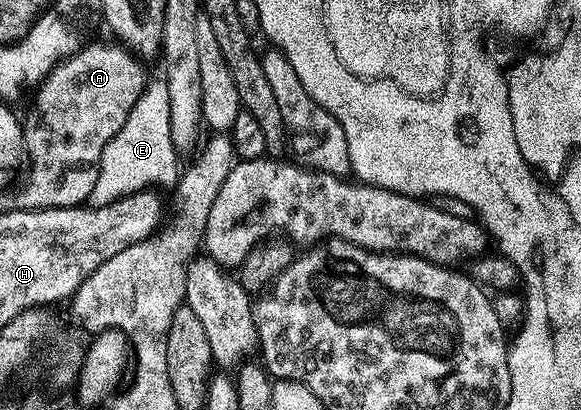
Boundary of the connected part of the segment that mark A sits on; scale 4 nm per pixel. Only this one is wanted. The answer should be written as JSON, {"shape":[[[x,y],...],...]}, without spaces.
{"shape":[[[94,43],[86,44],[77,53],[72,53],[70,57],[65,58],[64,61],[60,61],[59,64],[45,76],[45,80],[36,86],[35,94],[37,93],[37,98],[34,99],[33,106],[29,109],[29,114],[23,117],[27,169],[30,169],[29,185],[16,190],[17,205],[34,205],[36,209],[76,209],[84,206],[86,202],[88,202],[91,189],[95,185],[96,177],[99,175],[100,155],[104,149],[104,145],[121,129],[124,121],[128,117],[128,113],[132,111],[137,99],[146,89],[147,76],[145,77],[145,69],[141,66],[144,64],[142,64],[134,54],[117,43],[112,43],[113,45],[93,44]]]}

